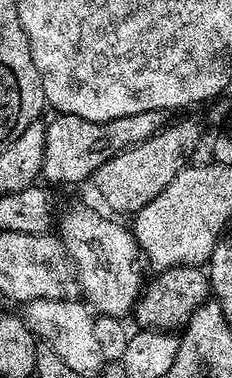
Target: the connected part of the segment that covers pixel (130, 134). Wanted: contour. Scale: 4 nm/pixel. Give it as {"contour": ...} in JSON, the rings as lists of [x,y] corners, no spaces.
{"contour":[[[145,110],[141,114],[129,114],[125,118],[113,118],[109,122],[93,122],[85,118],[62,114],[56,115],[54,118],[56,120],[46,121],[45,124],[45,158],[43,159],[41,176],[44,181],[48,180],[48,182],[46,181],[48,185],[79,184],[82,180],[90,181],[96,170],[105,162],[109,162],[109,158],[113,158],[118,152],[123,152],[127,148],[145,142],[169,120],[168,113],[157,110]]]}

